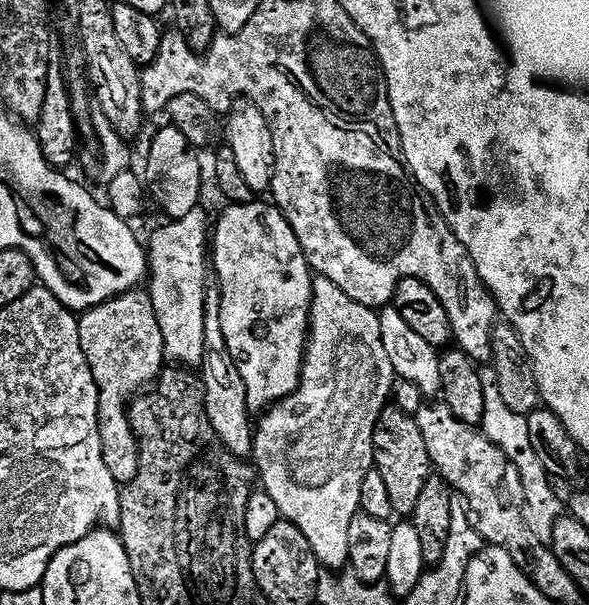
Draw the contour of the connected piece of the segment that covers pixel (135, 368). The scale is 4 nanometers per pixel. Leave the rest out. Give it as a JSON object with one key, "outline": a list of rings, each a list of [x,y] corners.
{"outline":[[[147,289],[127,290],[109,302],[83,311],[78,318],[78,336],[82,352],[92,369],[100,393],[100,435],[102,456],[110,476],[126,484],[138,476],[140,445],[128,419],[128,407],[133,398],[145,388],[151,387],[165,369],[162,328],[158,328],[158,316],[154,312],[152,295]]]}

